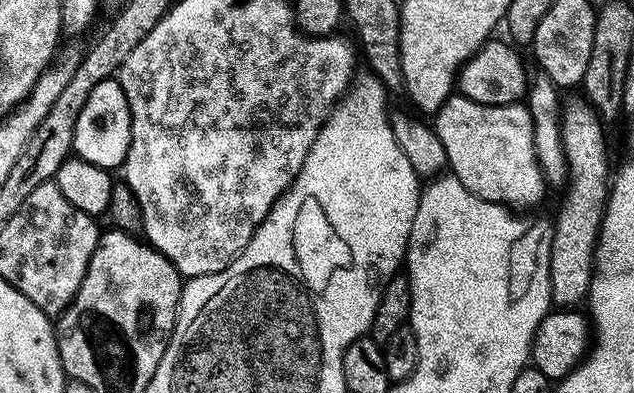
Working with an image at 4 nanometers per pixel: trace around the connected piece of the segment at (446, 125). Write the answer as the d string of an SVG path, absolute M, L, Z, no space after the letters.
M454 95L438 110L436 120L438 122L433 122L432 128L447 152L449 172L469 193L488 204L513 207L518 211L526 211L529 205L538 205L545 199L548 192L546 176L542 173L534 146L534 121L525 104L482 106L466 96Z

